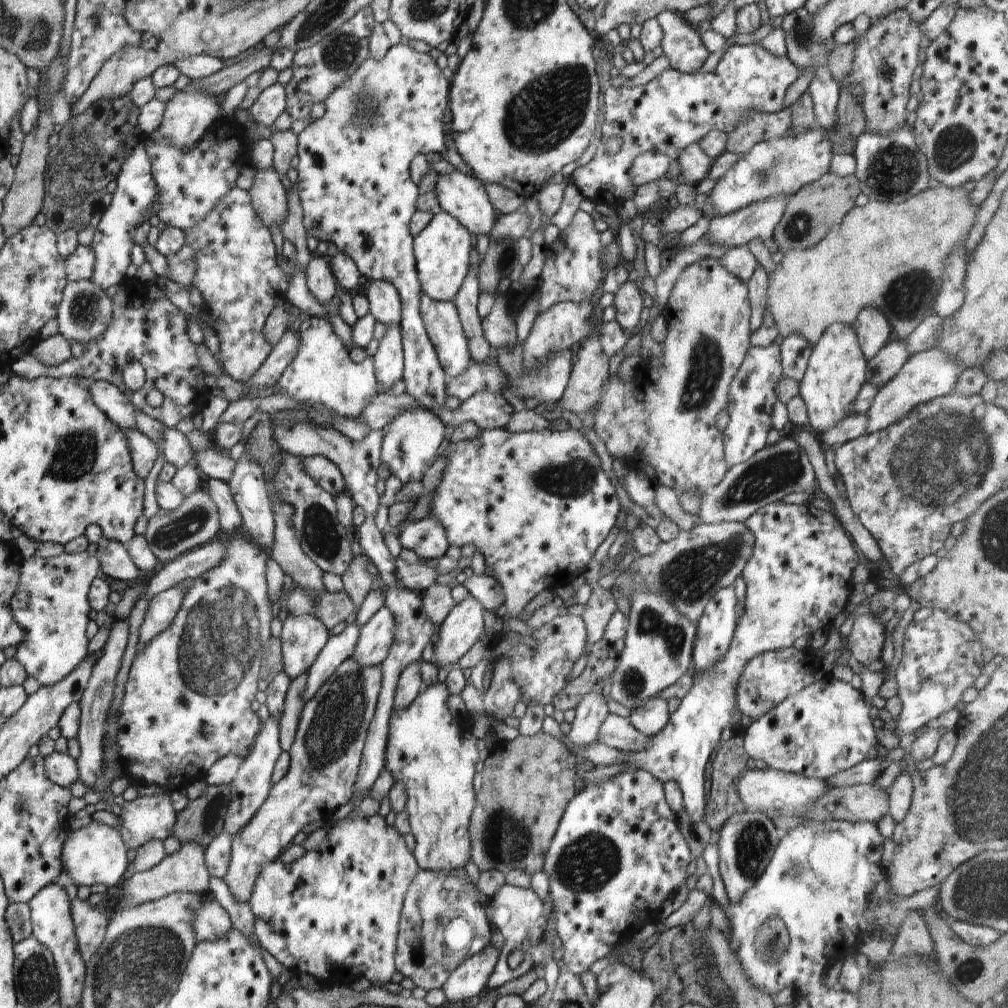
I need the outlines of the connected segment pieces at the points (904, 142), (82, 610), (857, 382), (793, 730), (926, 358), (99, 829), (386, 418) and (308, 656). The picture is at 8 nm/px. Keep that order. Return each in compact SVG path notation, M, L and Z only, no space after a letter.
M901 126L888 134L861 132L851 148L851 155L856 160L853 175L860 183L860 190L870 201L898 204L928 189L929 170L926 155L923 155L916 142L910 126Z
M87 551L62 552L58 556L47 559L34 555L22 563L22 584L18 583L18 588L12 596L12 604L14 604L14 612L18 612L17 623L22 624L22 628L26 628L26 640L22 639L17 646L15 659L24 666L27 676L36 678L41 686L60 683L89 655L88 638L86 638L88 612L90 612L88 593L99 568L97 552L89 556Z
M840 323L827 326L811 349L799 395L807 408L808 427L819 436L853 412L852 403L865 383L867 360L862 354L856 331L852 326Z
M835 678L814 680L812 684L785 698L755 721L743 728L743 747L754 760L764 760L771 769L801 774L825 781L840 771L856 766L868 757L873 747L877 748L876 728L872 725L874 710L864 700L862 693L850 683Z
M937 346L910 355L900 372L878 389L877 396L865 413L866 434L884 430L891 424L901 421L918 404L929 403L930 399L948 395L961 373L957 362L950 360Z
M92 820L86 826L71 831L61 852L65 872L76 886L116 886L126 872L126 848L121 833L114 827Z
M383 391L375 397L370 397L370 400L363 406L355 419L372 431L380 431L402 411L416 407L422 406L406 392L395 397Z
M307 614L290 615L282 619L280 636L283 672L294 680L314 664L318 653L329 639L328 629L320 619Z

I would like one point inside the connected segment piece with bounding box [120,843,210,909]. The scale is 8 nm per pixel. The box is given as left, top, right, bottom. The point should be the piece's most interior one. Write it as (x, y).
(185, 871)

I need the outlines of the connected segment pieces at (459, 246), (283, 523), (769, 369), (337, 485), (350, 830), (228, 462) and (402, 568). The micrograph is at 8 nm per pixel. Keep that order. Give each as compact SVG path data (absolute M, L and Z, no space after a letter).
M437 210L432 220L413 239L413 253L421 292L435 301L451 301L469 267L470 249L475 247L471 232L446 211Z
M282 501L272 503L275 520L275 539L269 552L278 566L303 589L326 591L322 584L323 570L302 552L290 519L294 509Z
M779 341L764 348L750 346L746 351L746 356L744 357L741 367L734 375L729 388L728 404L726 405L730 420L726 429L722 432L725 462L728 468L746 462L748 459L751 459L752 456L756 455L758 450L768 446L766 437L772 426L771 414L775 402L778 401L775 388L777 387L777 382L784 376L780 359L781 350Z
M320 455L300 458L303 460L305 471L332 496L338 496L345 490L345 482L340 469L327 458Z
M378 813L373 816L362 817L362 815L347 815L334 823L329 823L326 827L326 838L318 846L318 850L306 851L305 854L290 864L284 864L277 858L270 864L261 868L258 878L255 880L252 894L248 903L254 913L254 934L258 944L268 950L280 964L284 965L294 976L313 976L318 984L325 986L349 986L359 977L365 976L374 985L384 985L390 982L392 975L396 972L395 958L399 952L399 944L396 940L398 934L398 920L400 920L400 910L402 910L402 900L404 894L410 886L410 882L417 875L419 866L406 843L404 837L392 825L387 825L384 817Z
M214 446L194 451L191 461L205 479L220 479L224 482L230 480L237 463L226 454L218 452Z
M399 557L395 560L396 580L408 590L421 593L436 582L437 576L437 568L428 566L424 561L411 565Z

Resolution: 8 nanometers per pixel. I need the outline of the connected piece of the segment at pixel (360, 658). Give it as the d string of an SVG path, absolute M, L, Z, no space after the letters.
M383 605L360 629L351 656L355 662L363 667L381 665L392 644L394 625L393 612Z

